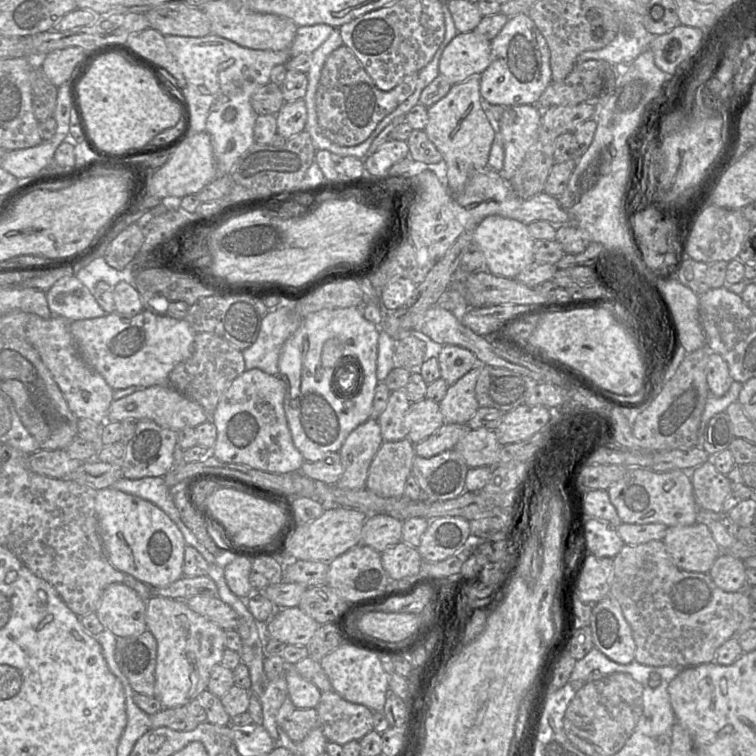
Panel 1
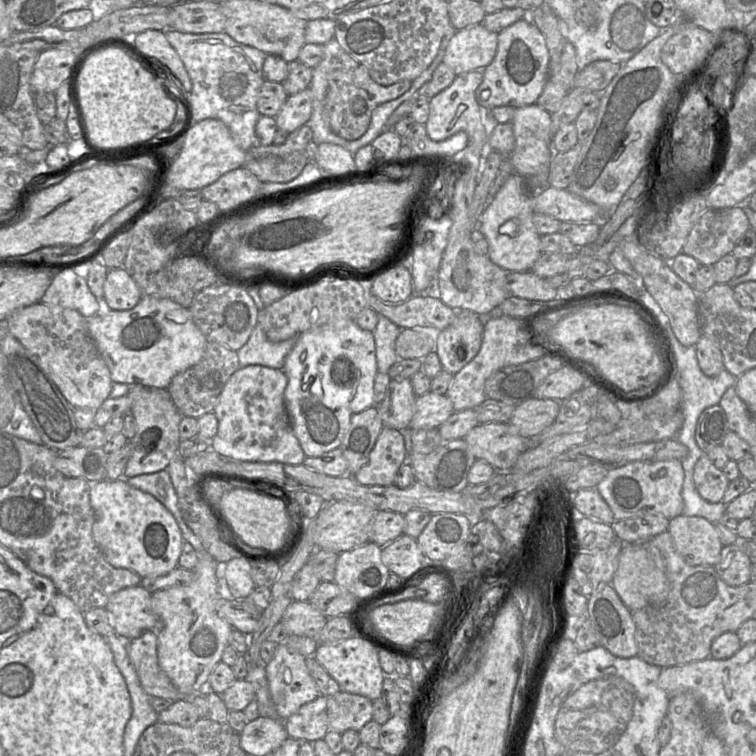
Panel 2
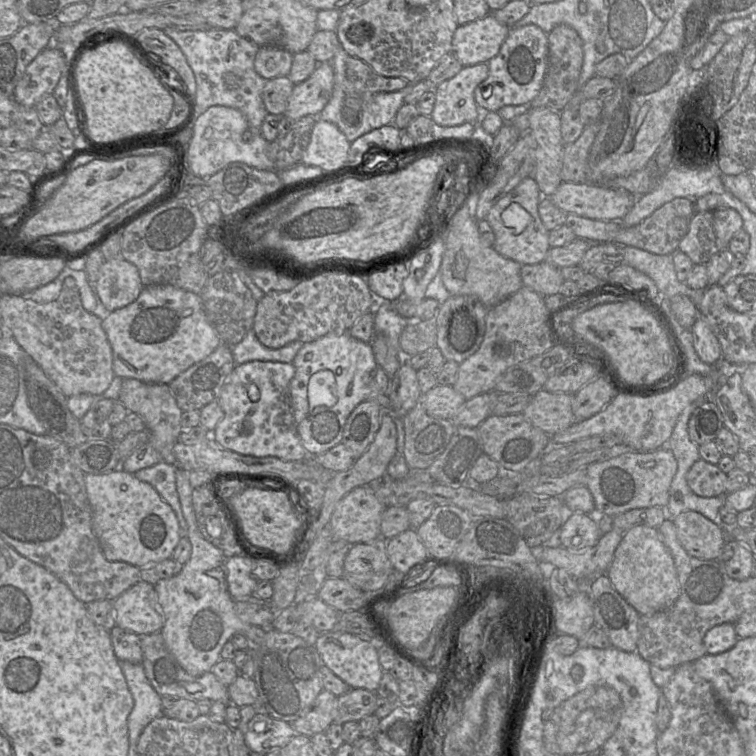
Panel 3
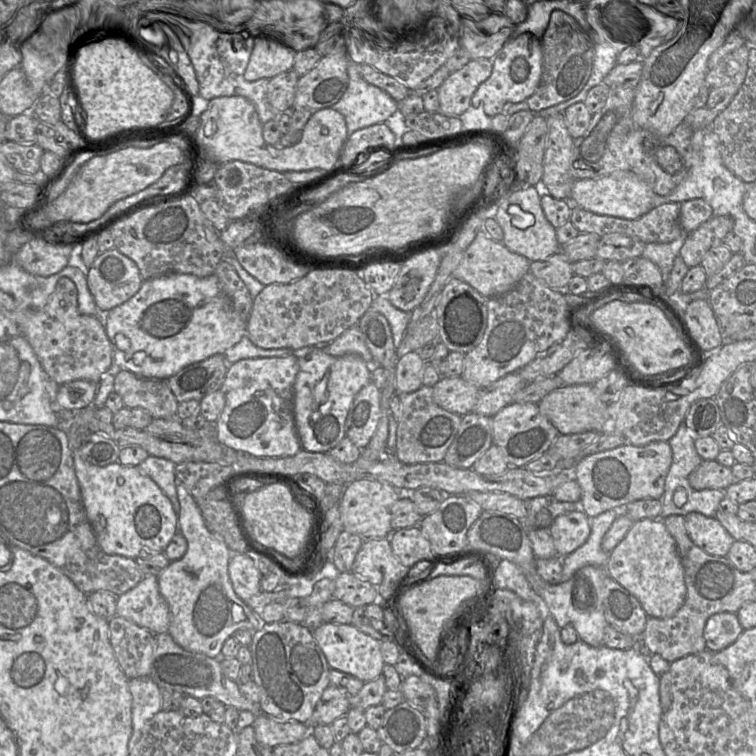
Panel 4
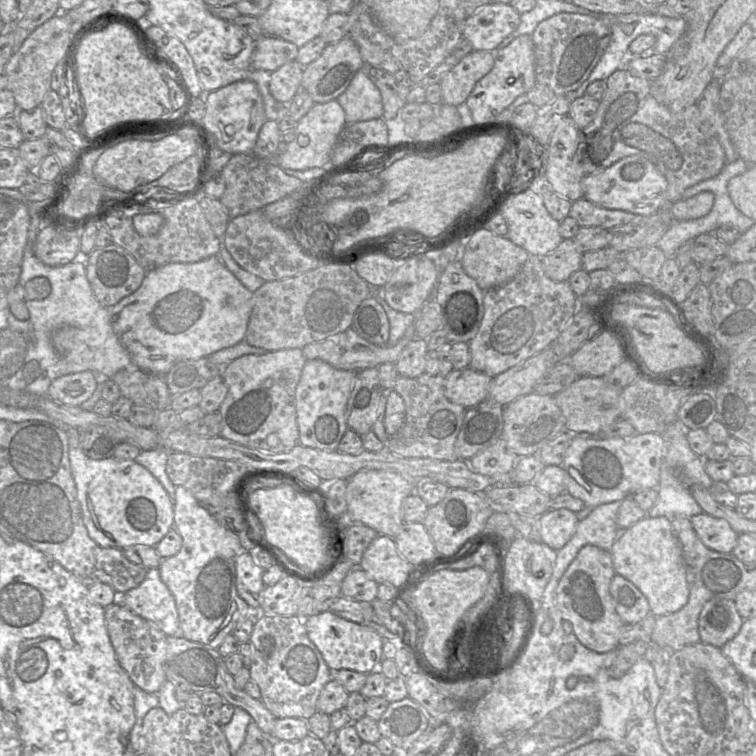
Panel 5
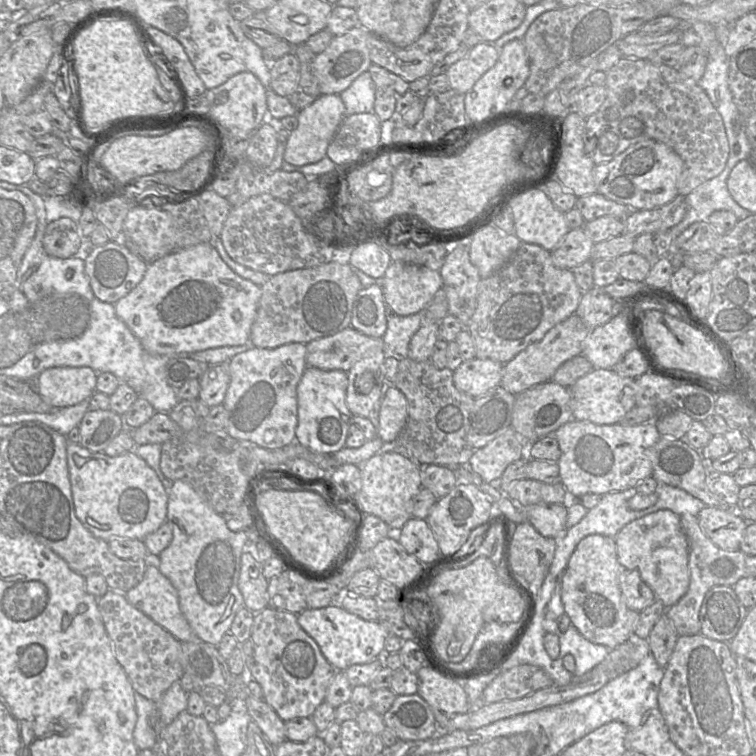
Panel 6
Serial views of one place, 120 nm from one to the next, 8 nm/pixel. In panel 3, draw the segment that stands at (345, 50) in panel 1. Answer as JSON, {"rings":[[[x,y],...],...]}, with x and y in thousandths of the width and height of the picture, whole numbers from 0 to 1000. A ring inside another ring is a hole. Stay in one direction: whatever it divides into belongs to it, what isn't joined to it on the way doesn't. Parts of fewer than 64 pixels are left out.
{"rings":[[[460,75],[458,101],[458,128],[452,152],[463,163],[476,160],[476,148],[483,128],[495,123],[529,120],[540,112],[533,103],[499,98],[489,86],[472,75]]]}

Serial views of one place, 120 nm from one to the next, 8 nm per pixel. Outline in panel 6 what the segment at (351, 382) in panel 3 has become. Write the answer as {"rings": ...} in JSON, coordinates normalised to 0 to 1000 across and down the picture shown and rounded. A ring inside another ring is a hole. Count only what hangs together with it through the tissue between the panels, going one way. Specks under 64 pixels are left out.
{"rings":[[[406,484],[393,509],[394,557],[390,585],[425,601],[440,601],[456,591],[466,548],[458,534],[459,492]]]}

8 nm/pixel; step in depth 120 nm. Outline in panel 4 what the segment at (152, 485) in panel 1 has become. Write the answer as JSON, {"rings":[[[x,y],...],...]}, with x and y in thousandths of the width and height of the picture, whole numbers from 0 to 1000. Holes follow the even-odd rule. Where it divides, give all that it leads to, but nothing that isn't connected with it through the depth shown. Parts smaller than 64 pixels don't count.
{"rings":[[[197,602],[180,619],[198,631],[224,659],[235,687],[238,667],[233,649],[231,616],[233,614],[226,608]]]}

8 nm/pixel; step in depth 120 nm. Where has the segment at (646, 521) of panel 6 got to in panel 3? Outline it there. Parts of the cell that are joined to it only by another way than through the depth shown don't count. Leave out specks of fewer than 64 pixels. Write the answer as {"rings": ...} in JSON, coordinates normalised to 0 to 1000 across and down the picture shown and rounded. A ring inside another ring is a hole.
{"rings":[[[841,694],[824,706],[802,761],[819,786],[847,813],[862,813],[889,802],[899,786],[892,739],[870,698]]]}

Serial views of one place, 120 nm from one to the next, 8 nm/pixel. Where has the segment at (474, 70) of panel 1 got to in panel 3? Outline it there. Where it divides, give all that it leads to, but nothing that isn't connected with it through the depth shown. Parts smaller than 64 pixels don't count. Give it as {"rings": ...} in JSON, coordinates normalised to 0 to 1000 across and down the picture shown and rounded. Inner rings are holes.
{"rings":[[[648,17],[636,25],[607,33],[599,46],[595,70],[611,87],[644,83],[659,71],[673,41],[675,36],[657,28]]]}

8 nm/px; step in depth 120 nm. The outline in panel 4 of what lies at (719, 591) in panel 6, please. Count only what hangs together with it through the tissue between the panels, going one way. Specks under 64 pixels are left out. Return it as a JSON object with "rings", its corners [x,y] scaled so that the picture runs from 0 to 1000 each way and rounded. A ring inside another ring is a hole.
{"rings":[[[955,810],[938,816],[931,831],[934,858],[942,864],[966,854],[984,835],[974,811]]]}

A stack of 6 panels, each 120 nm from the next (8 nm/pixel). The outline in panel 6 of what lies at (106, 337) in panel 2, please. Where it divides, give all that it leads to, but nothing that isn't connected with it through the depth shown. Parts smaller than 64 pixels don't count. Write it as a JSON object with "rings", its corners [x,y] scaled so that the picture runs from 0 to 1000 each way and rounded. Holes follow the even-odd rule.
{"rings":[[[267,320],[237,332],[228,333],[201,348],[196,348],[194,357],[184,376],[167,392],[161,393],[152,401],[152,413],[155,419],[167,429],[194,466],[202,470],[213,470],[228,474],[238,472],[237,470],[250,470],[253,467],[278,460],[331,455],[332,433],[339,419],[344,393],[345,378],[341,378],[331,370],[316,365],[294,344],[287,331],[278,321]]]}

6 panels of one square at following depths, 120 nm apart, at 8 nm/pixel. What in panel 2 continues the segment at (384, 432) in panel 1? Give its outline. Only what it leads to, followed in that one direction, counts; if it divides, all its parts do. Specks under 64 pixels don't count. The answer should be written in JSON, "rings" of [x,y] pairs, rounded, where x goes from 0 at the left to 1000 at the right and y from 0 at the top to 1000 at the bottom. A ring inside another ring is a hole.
{"rings":[[[517,501],[509,526],[496,536],[507,562],[526,570],[541,566],[549,548],[550,525],[542,501]]]}

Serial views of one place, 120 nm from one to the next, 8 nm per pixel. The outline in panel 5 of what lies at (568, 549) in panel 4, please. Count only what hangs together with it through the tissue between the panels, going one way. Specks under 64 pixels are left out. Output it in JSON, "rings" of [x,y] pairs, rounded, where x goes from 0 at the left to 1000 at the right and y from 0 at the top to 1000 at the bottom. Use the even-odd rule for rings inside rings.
{"rings":[[[749,672],[726,673],[712,688],[717,717],[733,728],[755,713],[766,690],[762,679]]]}

